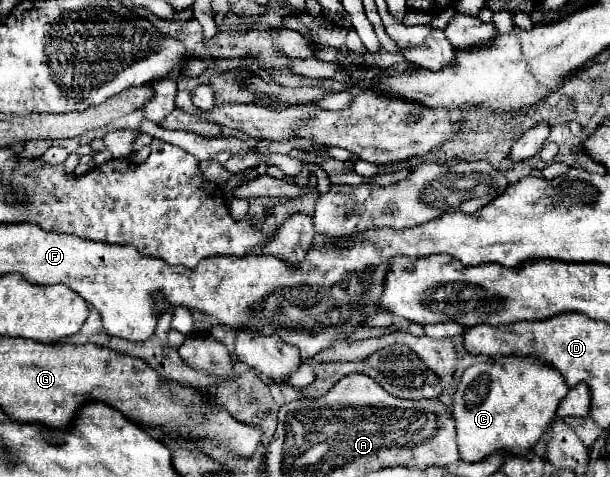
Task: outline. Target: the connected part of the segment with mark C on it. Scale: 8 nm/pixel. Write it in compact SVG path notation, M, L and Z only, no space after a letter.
M506 359L468 367L454 393L458 447L464 461L482 461L496 451L524 455L552 423L558 403L568 393L564 377L536 359Z

